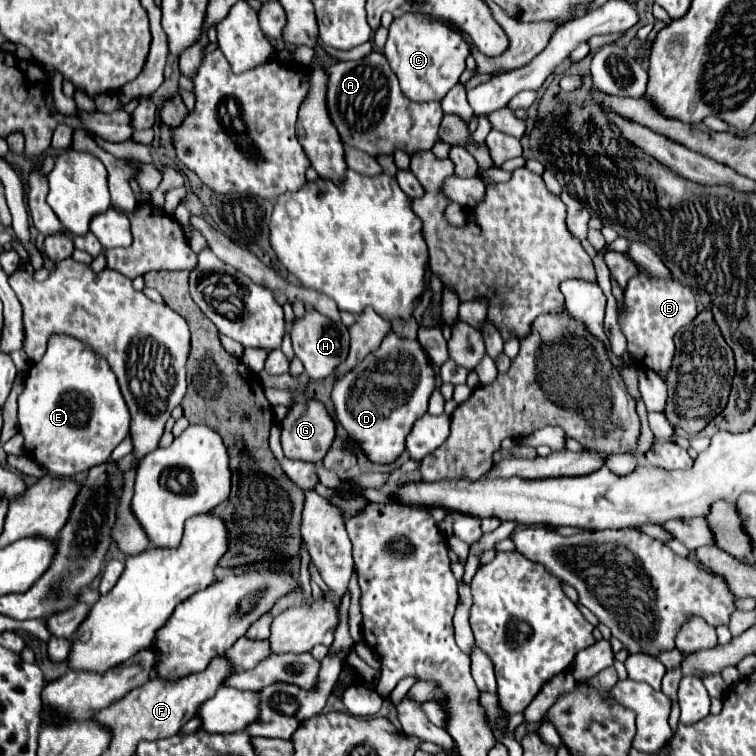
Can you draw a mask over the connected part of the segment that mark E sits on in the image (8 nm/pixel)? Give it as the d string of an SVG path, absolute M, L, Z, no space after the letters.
M51 335L45 357L29 369L25 389L19 395L19 433L25 439L25 453L55 477L73 477L105 463L111 451L129 435L129 411L107 361L95 357L85 343L69 335Z

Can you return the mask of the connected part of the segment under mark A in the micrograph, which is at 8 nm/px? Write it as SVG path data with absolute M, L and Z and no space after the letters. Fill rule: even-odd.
M373 51L359 61L333 63L325 67L325 73L327 111L345 145L363 149L371 157L393 155L397 149L413 155L431 149L439 139L439 123L443 119L441 105L435 101L415 103L405 97L383 53ZM425 139L431 139L431 145L425 147Z

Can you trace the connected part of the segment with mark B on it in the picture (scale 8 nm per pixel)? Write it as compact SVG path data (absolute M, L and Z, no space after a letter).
M639 273L629 279L625 289L625 313L619 317L623 335L627 337L627 351L647 369L653 369L661 377L667 375L671 359L675 353L673 335L689 325L697 315L695 295L689 287L681 285L677 279L651 279L645 273Z

